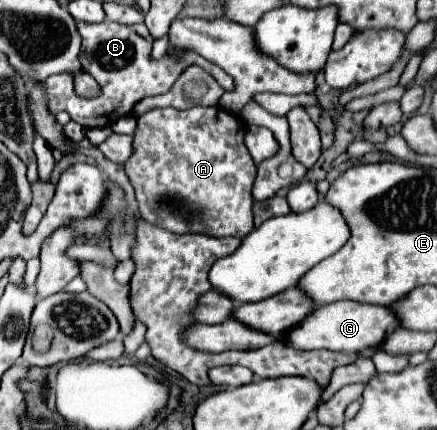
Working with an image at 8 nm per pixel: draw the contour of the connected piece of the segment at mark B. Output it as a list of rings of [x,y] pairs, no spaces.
[[[78,22],[78,30],[82,36],[82,52],[80,52],[82,68],[86,72],[90,72],[98,80],[98,84],[102,84],[102,94],[98,98],[92,98],[92,100],[76,96],[72,78],[68,74],[50,76],[48,80],[44,80],[44,86],[46,86],[46,96],[48,96],[48,108],[54,114],[66,110],[70,114],[70,118],[74,122],[82,124],[84,128],[108,126],[122,116],[130,116],[134,106],[142,98],[166,94],[170,90],[170,86],[176,82],[176,78],[182,74],[182,70],[188,68],[190,64],[196,64],[196,66],[204,68],[208,74],[212,74],[224,90],[234,88],[230,74],[226,74],[220,66],[208,62],[206,58],[202,58],[196,52],[184,50],[184,58],[180,58],[180,62],[172,62],[172,58],[168,58],[168,54],[164,54],[160,60],[152,60],[152,56],[150,56],[152,54],[152,42],[138,36],[128,26],[120,26],[114,22],[100,22],[100,24]]]

